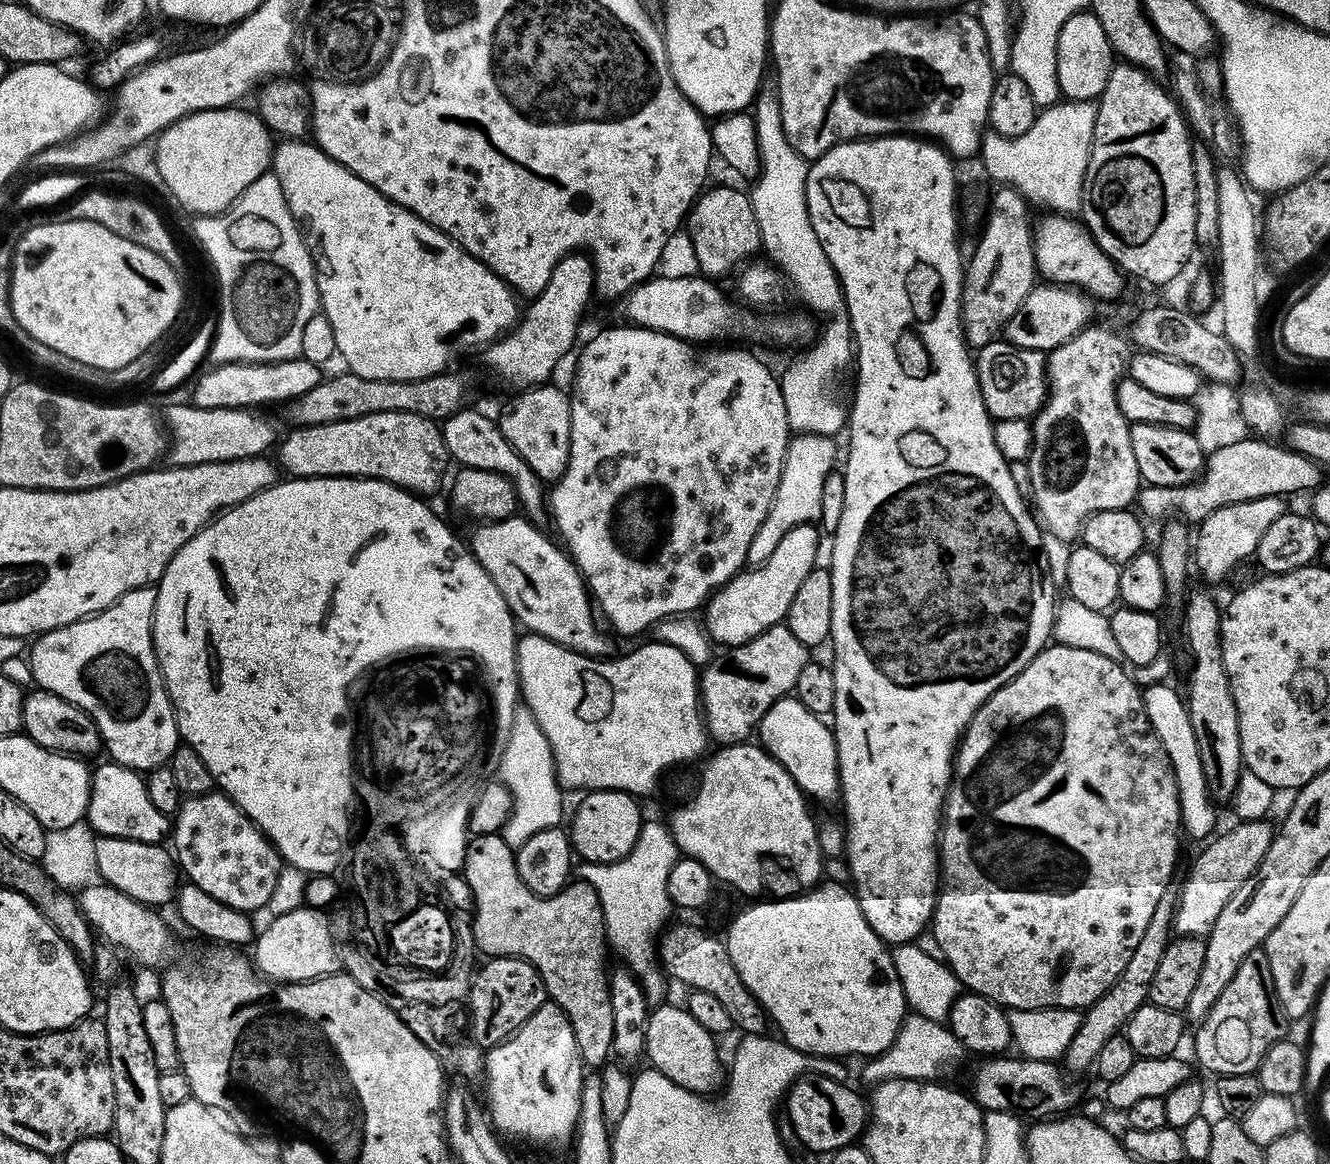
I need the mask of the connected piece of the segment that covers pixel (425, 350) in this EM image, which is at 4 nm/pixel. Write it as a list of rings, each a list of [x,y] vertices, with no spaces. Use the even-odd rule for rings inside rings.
[[[281,139],[272,150],[271,175],[278,178],[278,186],[282,186],[282,194],[286,198],[286,206],[290,214],[305,229],[308,228],[320,239],[320,256],[318,252],[318,275],[316,288],[320,291],[319,307],[324,316],[330,318],[330,326],[334,326],[334,342],[339,359],[344,359],[347,371],[358,374],[362,378],[382,378],[383,380],[417,380],[427,376],[437,376],[445,371],[455,356],[468,352],[471,348],[479,349],[487,346],[497,338],[504,335],[518,319],[516,312],[517,293],[508,287],[506,281],[498,278],[478,258],[470,255],[465,248],[455,244],[449,236],[442,234],[434,226],[430,226],[422,218],[418,218],[410,210],[398,206],[390,198],[386,198],[370,182],[362,182],[358,174],[346,170],[334,158],[327,156],[321,148],[307,139],[289,140]]]

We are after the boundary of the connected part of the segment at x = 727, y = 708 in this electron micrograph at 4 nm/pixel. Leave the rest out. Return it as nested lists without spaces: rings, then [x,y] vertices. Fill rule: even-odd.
[[[784,622],[770,626],[745,644],[731,645],[725,652],[728,652],[725,656],[713,655],[712,661],[703,665],[698,676],[704,726],[709,737],[720,746],[745,743],[751,737],[748,735],[757,731],[760,719],[770,710],[770,706],[785,699],[795,689],[802,666],[810,663],[810,649],[798,642],[794,634],[790,634],[788,625]]]

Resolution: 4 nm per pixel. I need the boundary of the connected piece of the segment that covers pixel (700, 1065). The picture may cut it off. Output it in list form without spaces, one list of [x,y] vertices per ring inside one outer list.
[[[661,1003],[648,1013],[648,1021],[644,1027],[647,1063],[690,1092],[715,1093],[716,1083],[720,1080],[720,1084],[722,1080],[720,1056],[716,1053],[715,1038],[708,1033],[707,1026],[694,1013],[687,1012],[676,1004],[668,1003]]]

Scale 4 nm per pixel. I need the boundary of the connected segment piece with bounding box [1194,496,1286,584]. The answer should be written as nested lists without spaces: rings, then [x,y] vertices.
[[[1279,496],[1258,498],[1250,502],[1238,502],[1230,506],[1222,506],[1222,510],[1214,510],[1205,520],[1199,521],[1194,532],[1194,568],[1200,571],[1210,583],[1216,584],[1224,580],[1243,560],[1251,561],[1256,554],[1258,542],[1262,542],[1262,534],[1286,510],[1286,504]]]

